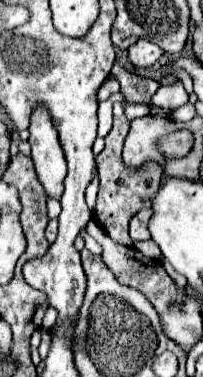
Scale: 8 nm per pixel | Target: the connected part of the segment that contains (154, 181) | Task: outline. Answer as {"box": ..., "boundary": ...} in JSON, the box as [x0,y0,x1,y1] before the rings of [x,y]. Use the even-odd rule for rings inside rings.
{"box":[96,103,162,245],"boundary":[[[116,103],[112,131],[106,135],[104,151],[96,157],[98,175],[100,175],[100,191],[98,191],[98,199],[96,199],[96,221],[120,245],[132,245],[130,235],[128,235],[128,223],[138,211],[152,207],[152,199],[162,183],[162,167],[156,163],[146,163],[144,167],[140,167],[136,171],[132,171],[124,165],[122,145],[128,135],[128,127],[130,127],[130,121],[124,117],[124,105]]]}

